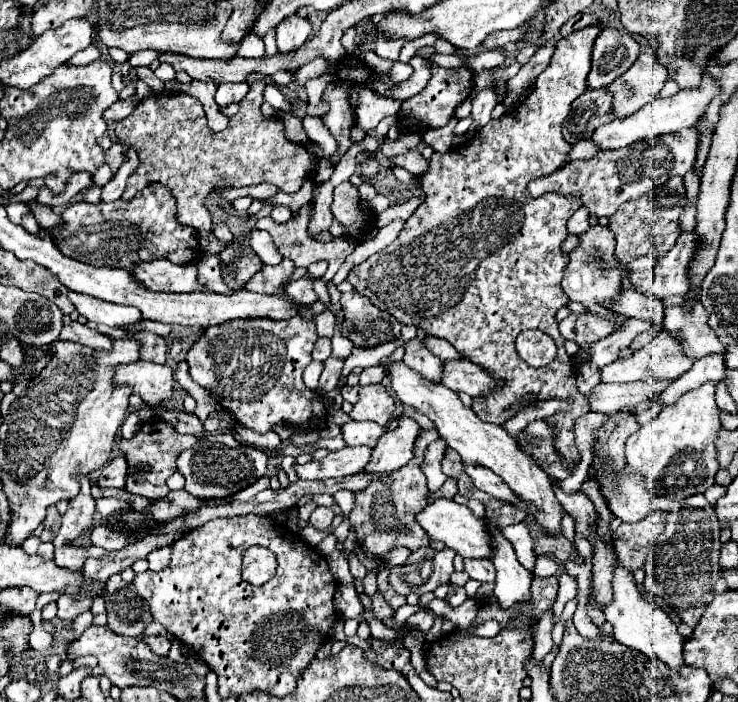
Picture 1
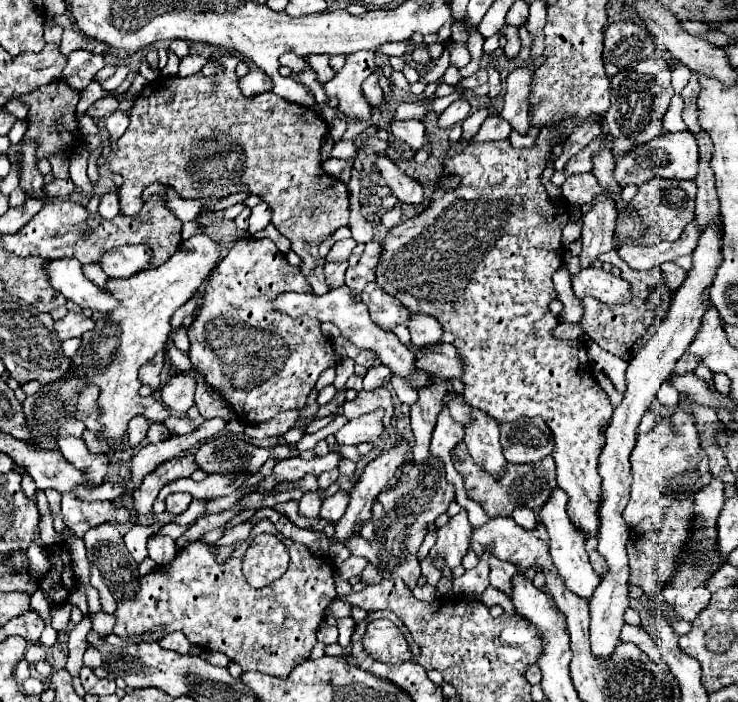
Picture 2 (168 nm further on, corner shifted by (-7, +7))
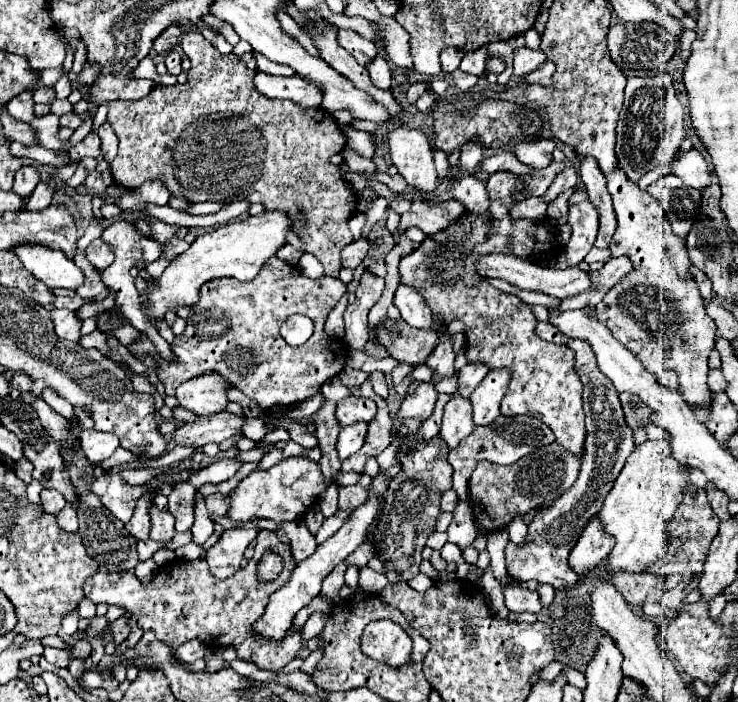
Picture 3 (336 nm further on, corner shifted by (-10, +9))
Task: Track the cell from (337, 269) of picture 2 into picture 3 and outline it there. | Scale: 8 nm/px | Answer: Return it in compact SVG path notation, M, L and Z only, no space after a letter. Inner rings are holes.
M365 237L357 239L355 243L343 249L343 267L351 267L351 269L359 267L361 261L367 257L367 253L369 253L369 241Z

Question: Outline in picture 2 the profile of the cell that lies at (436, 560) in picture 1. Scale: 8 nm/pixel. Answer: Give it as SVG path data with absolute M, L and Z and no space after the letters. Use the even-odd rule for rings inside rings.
M461 509L458 515L450 517L450 521L438 529L436 545L430 549L428 557L436 569L454 569L462 563L462 557L470 549L470 521L468 511Z

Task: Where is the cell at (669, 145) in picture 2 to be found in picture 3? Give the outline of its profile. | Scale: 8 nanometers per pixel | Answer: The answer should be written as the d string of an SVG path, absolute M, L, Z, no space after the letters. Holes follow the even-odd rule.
M691 149L687 153L677 155L671 165L673 165L673 173L679 179L683 179L683 183L687 187L705 189L705 185L709 183L709 167L707 167L707 161L703 159L703 155L697 149Z

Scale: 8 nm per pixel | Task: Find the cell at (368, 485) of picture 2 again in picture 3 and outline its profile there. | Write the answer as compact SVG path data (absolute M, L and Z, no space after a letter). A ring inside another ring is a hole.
M383 475L373 477L373 481L371 481L371 485L369 485L369 503L365 503L365 505L361 505L359 509L355 509L355 511L351 513L351 517L347 519L347 523L345 523L333 537L329 537L325 543L321 543L311 557L307 557L305 561L301 561L301 563L293 569L289 581L287 581L283 587L279 587L279 589L269 597L269 603L267 603L267 609L265 609L263 617L261 617L259 621L255 621L255 625L253 625L253 633L255 633L257 637L265 637L265 639L273 639L273 641L279 641L279 639L285 637L285 633L287 633L287 629L291 627L291 621L293 621L293 617L297 615L297 611L303 609L305 605L309 605L311 599L321 593L321 583L323 583L323 579L333 571L333 567L335 567L337 563L341 563L343 559L347 559L347 557L365 541L367 529L369 529L369 525L371 525L371 521L375 519L377 509L379 509L379 495L381 495L383 491L387 491L387 485L389 485L389 481L387 481Z

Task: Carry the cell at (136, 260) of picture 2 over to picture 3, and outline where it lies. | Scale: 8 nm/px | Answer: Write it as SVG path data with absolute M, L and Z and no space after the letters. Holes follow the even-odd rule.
M95 239L87 247L87 259L95 269L107 269L113 263L113 249L103 239Z

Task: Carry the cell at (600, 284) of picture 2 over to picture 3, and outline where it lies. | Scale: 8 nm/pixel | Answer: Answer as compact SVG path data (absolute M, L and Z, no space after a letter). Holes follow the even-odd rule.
M489 253L489 255L483 255L479 257L477 261L477 273L479 275L487 275L487 277L497 277L497 279L505 279L513 285L517 285L519 289L525 289L525 291L541 291L541 293L547 293L547 295L553 295L557 299L565 299L565 297L571 297L571 295L579 295L583 291L587 291L591 287L591 281L589 281L589 275L585 271L581 271L579 267L571 267L571 269L553 269L553 267L539 267L539 265L533 265L531 261L527 259L521 259L521 257L515 257L515 255L495 255L495 253Z

